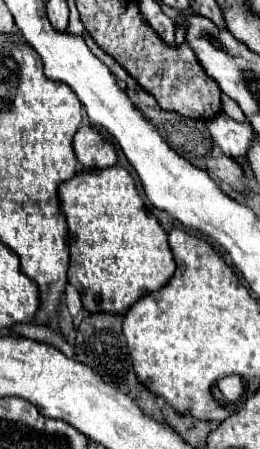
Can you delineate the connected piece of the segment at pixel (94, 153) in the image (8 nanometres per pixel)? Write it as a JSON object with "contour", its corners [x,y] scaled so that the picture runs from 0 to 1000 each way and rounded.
{"contour":[[[315,276],[300,285],[285,339],[300,361],[346,379],[238,405],[223,423],[269,512],[262,628],[292,637],[338,695],[477,699],[554,655],[615,646],[669,610],[677,584],[646,548],[646,517],[592,477],[562,472],[508,388],[438,370],[446,334],[362,281]]]}

